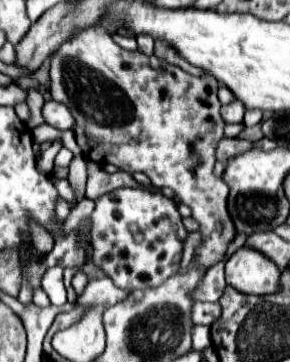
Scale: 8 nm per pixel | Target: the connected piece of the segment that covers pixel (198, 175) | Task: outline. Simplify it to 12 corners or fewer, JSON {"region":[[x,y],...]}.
{"region":[[81,30],[51,96],[87,160],[191,208],[191,268],[237,230],[217,80]]}

